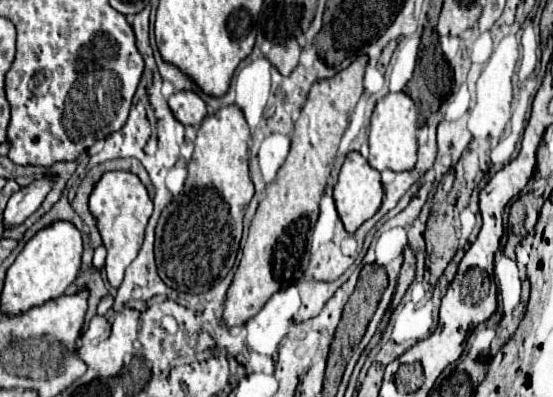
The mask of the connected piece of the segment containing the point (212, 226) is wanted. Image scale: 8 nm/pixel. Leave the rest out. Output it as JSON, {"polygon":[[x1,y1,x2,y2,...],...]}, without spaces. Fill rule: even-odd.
{"polygon":[[238,105,220,107,214,115,204,117,194,141,194,153,188,163,188,179,184,183,184,189,172,203,166,205,158,221,160,231,156,235,154,253,158,275,168,287,184,293,204,293,214,283,222,281,232,269,242,237,244,211,254,195,254,185,248,171,248,139,250,129]]}

